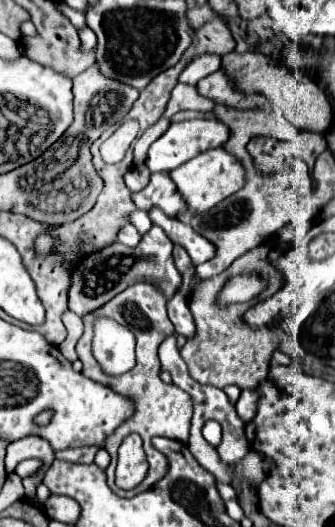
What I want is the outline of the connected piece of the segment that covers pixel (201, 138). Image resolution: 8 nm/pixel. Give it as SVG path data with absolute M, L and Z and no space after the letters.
M192 119L192 121L182 121L182 123L172 123L168 127L168 131L152 143L150 151L148 151L148 159L146 159L146 165L152 173L156 171L172 171L176 167L180 167L182 163L190 161L192 157L208 151L208 149L214 149L214 147L220 147L224 141L228 139L228 127L222 125L220 121L216 119Z

